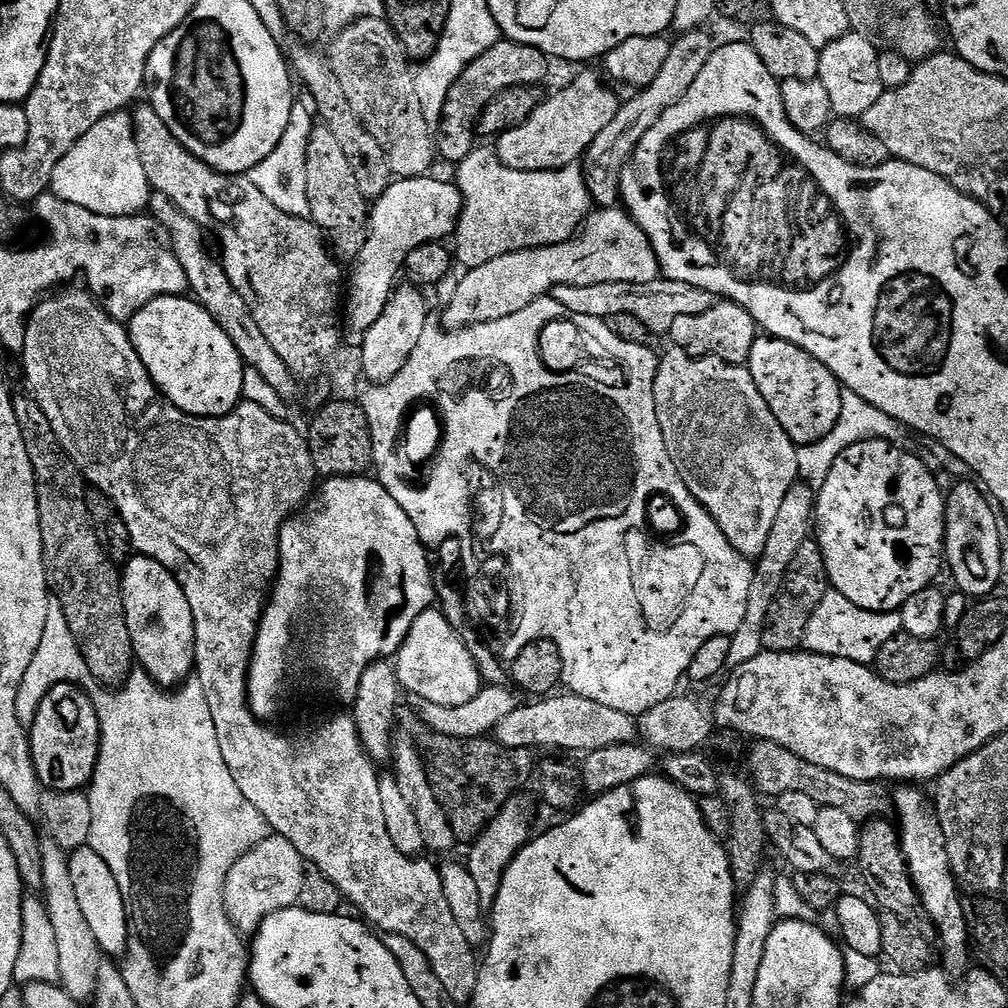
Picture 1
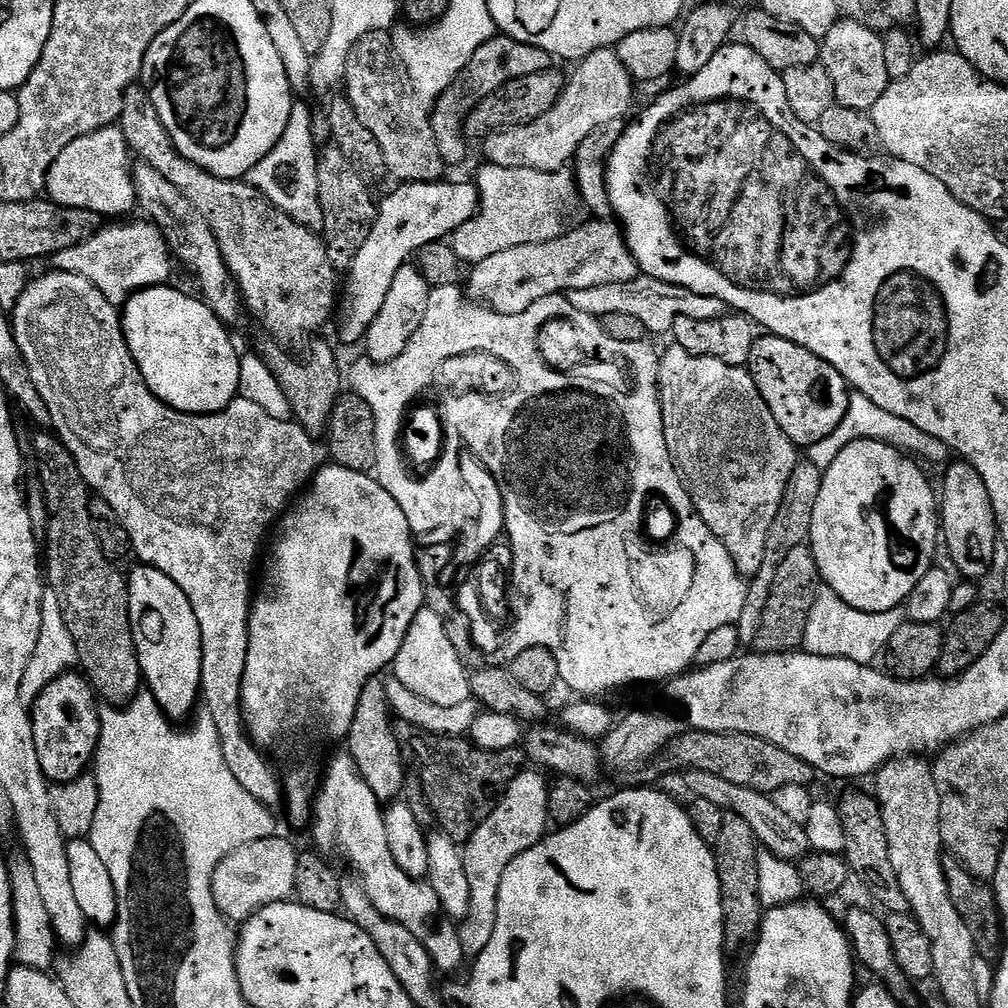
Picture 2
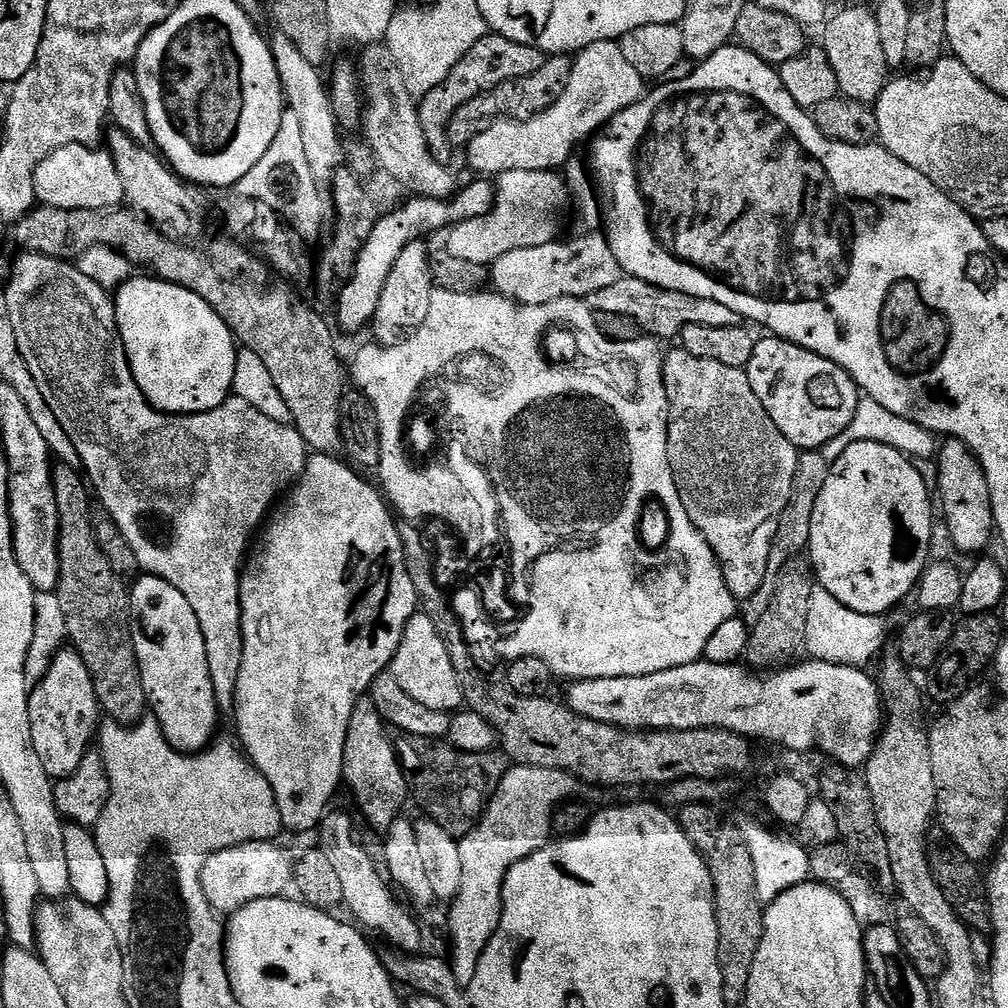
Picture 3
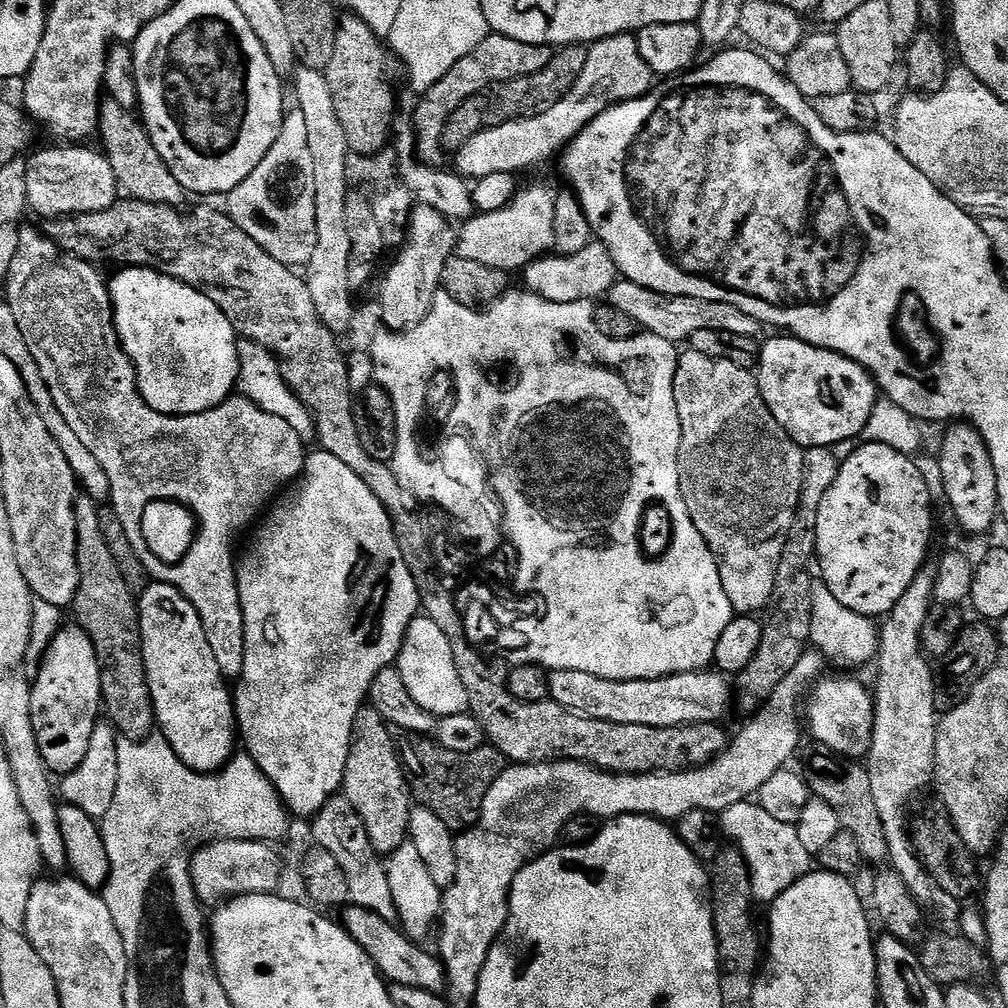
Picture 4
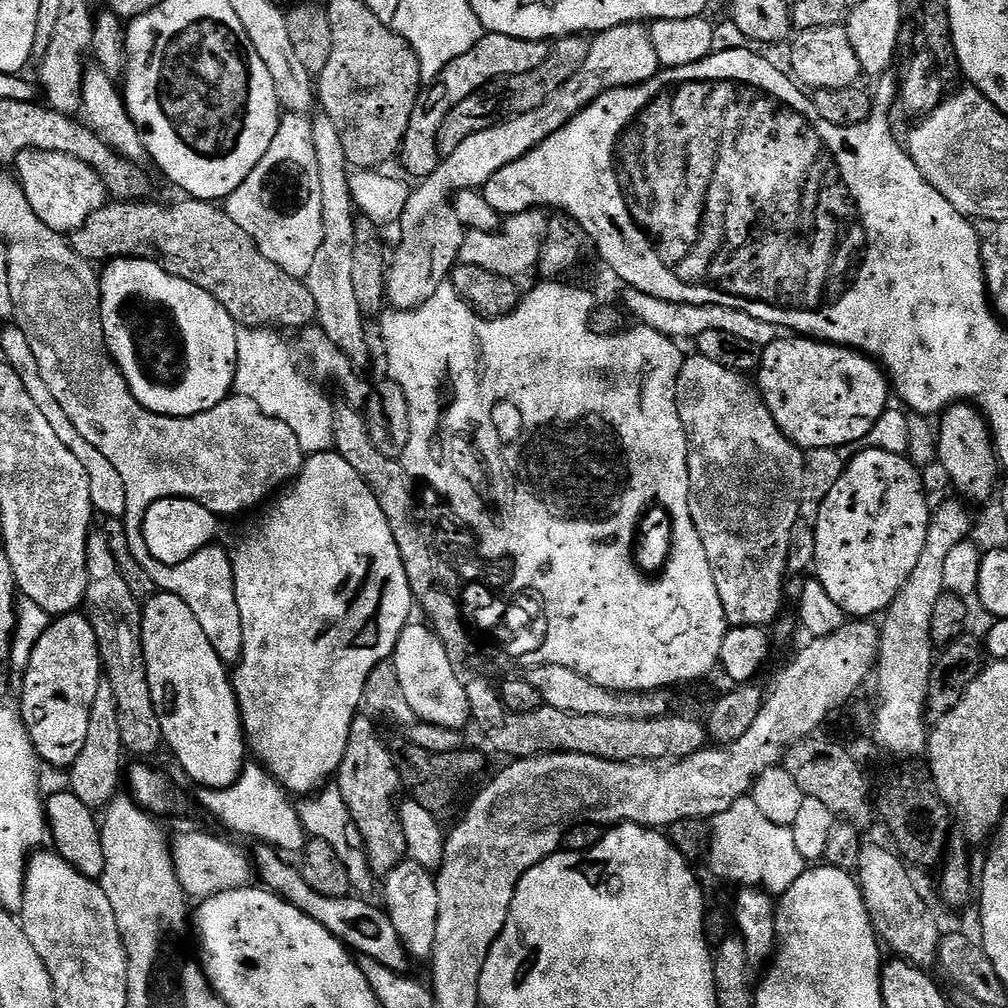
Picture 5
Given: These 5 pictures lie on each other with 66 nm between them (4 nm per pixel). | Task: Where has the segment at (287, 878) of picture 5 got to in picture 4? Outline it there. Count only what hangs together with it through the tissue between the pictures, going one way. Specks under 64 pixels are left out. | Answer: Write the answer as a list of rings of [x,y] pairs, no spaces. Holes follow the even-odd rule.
[[[353,904],[344,911],[346,912],[342,918],[343,927],[366,951],[387,983],[414,986],[416,989],[426,989],[427,992],[436,995],[441,995],[447,989],[443,961],[437,955],[433,953],[431,955],[424,950],[424,946],[417,941],[412,941],[405,936],[395,923]]]

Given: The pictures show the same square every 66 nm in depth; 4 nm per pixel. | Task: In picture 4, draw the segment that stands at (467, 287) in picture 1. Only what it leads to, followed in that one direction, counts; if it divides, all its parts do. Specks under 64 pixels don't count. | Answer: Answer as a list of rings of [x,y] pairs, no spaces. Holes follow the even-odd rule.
[[[599,242],[588,244],[586,250],[578,250],[578,254],[545,254],[524,268],[523,276],[524,284],[528,287],[525,289],[531,295],[554,302],[599,301],[607,297],[608,291],[616,285],[618,279],[616,263],[614,258],[610,258],[610,250],[606,250],[606,246]]]

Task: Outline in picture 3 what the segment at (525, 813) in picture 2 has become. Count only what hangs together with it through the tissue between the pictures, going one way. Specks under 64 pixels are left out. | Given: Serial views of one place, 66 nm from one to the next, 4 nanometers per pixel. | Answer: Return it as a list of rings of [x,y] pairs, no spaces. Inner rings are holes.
[[[509,767],[506,778],[502,778],[494,798],[488,801],[484,815],[477,820],[470,834],[466,834],[459,841],[462,858],[462,886],[459,895],[450,904],[452,909],[448,912],[448,932],[452,935],[450,963],[454,976],[460,984],[476,982],[478,962],[486,946],[492,941],[492,935],[498,930],[498,922],[502,918],[502,890],[506,874],[515,864],[522,862],[527,856],[534,854],[553,839],[552,819],[556,809],[575,797],[572,795],[575,794],[576,787],[578,787],[578,781],[569,772],[553,768]]]

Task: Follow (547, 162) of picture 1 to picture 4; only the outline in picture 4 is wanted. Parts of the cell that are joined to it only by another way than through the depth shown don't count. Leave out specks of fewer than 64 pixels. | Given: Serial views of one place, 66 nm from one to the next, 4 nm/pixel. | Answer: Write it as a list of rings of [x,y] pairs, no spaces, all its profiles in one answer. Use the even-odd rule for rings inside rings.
[[[608,36],[598,40],[588,48],[586,66],[574,82],[572,89],[554,106],[537,116],[526,116],[523,120],[511,120],[502,126],[494,126],[474,134],[455,153],[455,171],[465,178],[479,178],[490,174],[510,172],[520,173],[522,168],[532,168],[539,160],[544,160],[556,147],[567,146],[572,137],[577,136],[597,112],[606,110],[612,104],[621,104],[623,100],[632,100],[635,96],[644,96],[654,87],[654,74],[638,50],[636,36]]]

